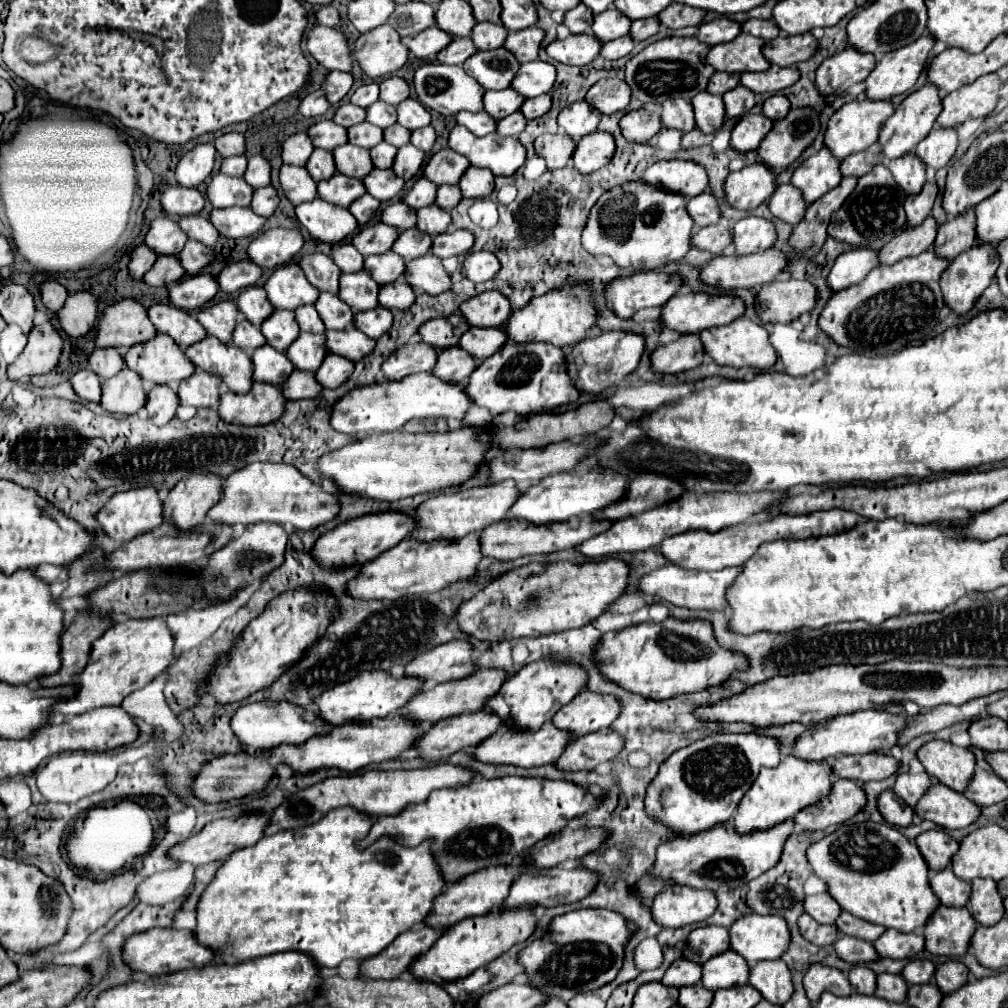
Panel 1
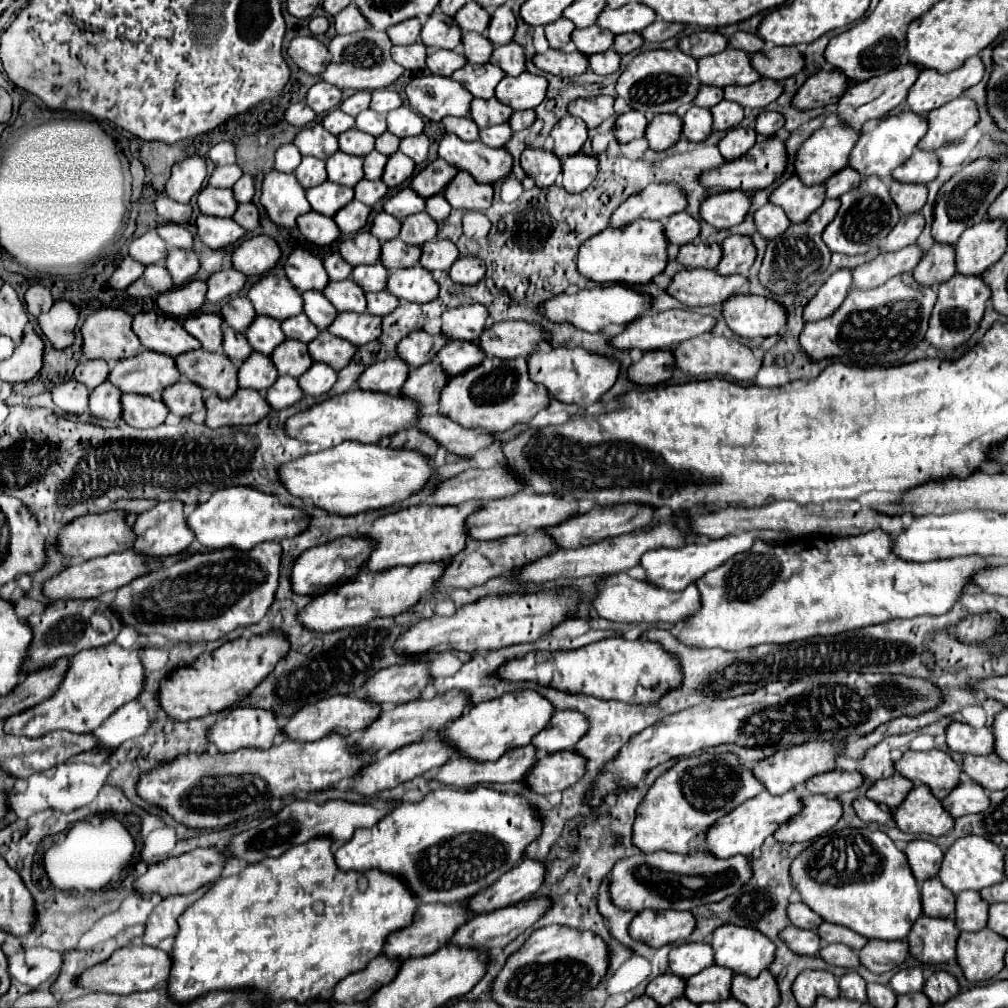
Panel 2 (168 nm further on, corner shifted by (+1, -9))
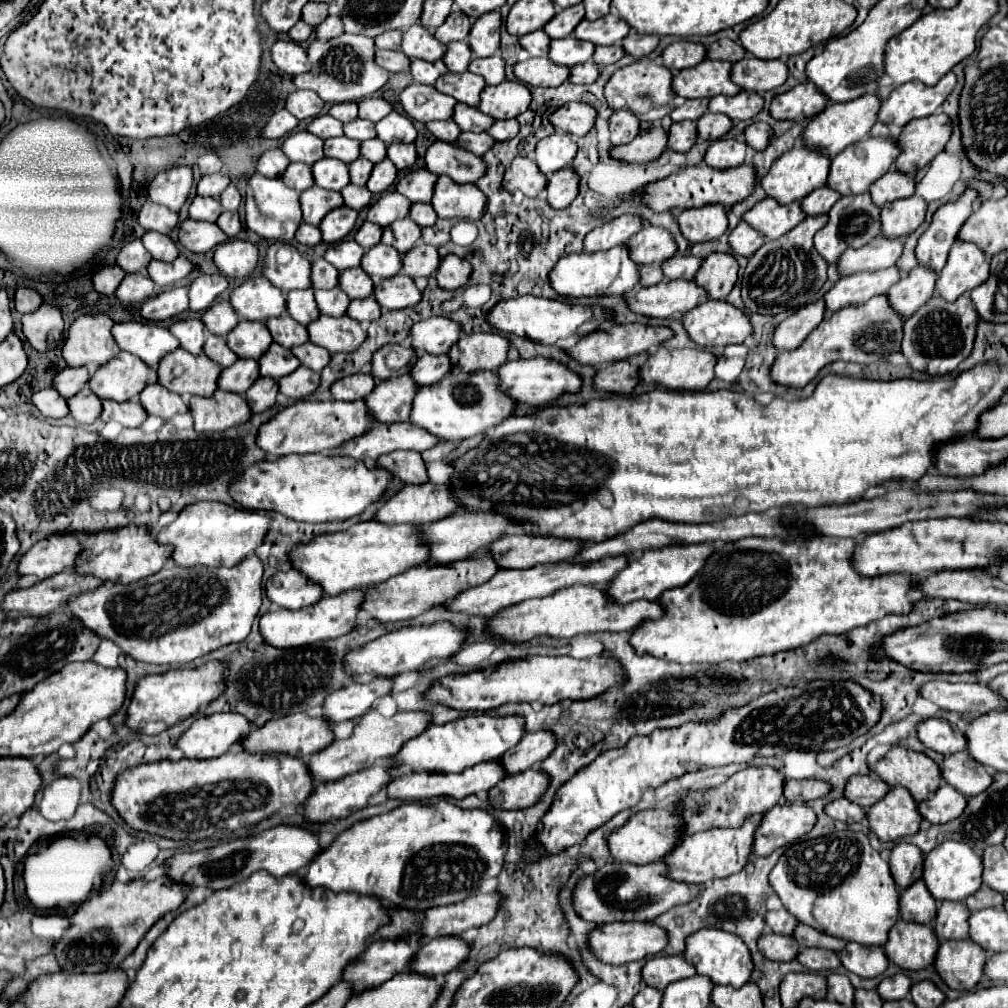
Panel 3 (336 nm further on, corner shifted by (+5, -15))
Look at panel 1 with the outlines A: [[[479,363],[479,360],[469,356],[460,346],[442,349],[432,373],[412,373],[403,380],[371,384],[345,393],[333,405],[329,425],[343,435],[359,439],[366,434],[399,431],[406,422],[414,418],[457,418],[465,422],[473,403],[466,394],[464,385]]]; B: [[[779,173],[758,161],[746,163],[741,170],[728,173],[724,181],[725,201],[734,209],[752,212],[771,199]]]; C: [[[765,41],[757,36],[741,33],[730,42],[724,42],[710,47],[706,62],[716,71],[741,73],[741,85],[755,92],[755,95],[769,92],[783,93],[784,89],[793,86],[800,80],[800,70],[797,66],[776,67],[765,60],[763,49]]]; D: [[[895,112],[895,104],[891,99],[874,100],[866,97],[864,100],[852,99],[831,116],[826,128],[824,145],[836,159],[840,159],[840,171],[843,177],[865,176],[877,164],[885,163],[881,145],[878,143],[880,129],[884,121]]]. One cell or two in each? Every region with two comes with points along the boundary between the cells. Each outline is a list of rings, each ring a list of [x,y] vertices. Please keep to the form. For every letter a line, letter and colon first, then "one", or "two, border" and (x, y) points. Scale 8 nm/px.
A: two, border (430, 373), (434, 373), (441, 379), (459, 383), (463, 386)
B: one
C: two, border (770, 64), (763, 70), (744, 71), (741, 73)
D: two, border (877, 141), (858, 151), (840, 160)

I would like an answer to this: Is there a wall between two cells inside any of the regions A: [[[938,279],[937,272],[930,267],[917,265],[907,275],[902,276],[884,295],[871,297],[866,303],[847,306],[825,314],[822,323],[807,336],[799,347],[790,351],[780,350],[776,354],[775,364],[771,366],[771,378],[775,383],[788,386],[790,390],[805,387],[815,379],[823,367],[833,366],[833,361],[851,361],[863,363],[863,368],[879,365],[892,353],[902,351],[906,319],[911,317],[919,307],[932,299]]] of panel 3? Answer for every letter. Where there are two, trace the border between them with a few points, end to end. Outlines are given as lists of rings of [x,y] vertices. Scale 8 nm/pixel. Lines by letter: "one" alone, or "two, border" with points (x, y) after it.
A: two, border (886, 293), (890, 305), (905, 320)

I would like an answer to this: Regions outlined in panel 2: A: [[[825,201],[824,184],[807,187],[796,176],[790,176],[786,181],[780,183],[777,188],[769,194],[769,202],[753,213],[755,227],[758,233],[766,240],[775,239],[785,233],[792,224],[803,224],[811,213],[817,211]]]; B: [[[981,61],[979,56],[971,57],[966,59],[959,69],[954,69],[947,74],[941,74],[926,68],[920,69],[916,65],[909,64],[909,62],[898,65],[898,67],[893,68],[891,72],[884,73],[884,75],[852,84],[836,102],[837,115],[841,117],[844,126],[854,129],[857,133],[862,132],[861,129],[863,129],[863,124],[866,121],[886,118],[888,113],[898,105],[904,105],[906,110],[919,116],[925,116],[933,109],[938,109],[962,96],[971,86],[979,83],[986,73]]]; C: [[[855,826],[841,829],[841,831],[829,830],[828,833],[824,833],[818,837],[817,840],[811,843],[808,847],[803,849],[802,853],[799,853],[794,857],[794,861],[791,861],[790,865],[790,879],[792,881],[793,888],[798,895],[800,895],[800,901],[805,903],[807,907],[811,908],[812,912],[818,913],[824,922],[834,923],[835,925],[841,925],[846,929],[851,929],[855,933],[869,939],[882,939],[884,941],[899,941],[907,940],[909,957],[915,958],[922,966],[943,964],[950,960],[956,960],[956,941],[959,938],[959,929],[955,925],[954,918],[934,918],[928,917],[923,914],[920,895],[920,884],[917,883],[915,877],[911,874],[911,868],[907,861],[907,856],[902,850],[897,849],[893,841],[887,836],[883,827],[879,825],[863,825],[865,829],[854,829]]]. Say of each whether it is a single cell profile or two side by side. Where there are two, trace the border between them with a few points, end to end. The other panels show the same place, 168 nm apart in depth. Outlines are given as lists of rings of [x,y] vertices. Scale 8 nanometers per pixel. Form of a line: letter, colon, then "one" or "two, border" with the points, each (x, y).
A: two, border (768, 203), (770, 202), (778, 206), (792, 223)
B: two, border (921, 69), (908, 88), (908, 93), (902, 102), (903, 104)
C: two, border (922, 914), (910, 926), (905, 937), (906, 939)

